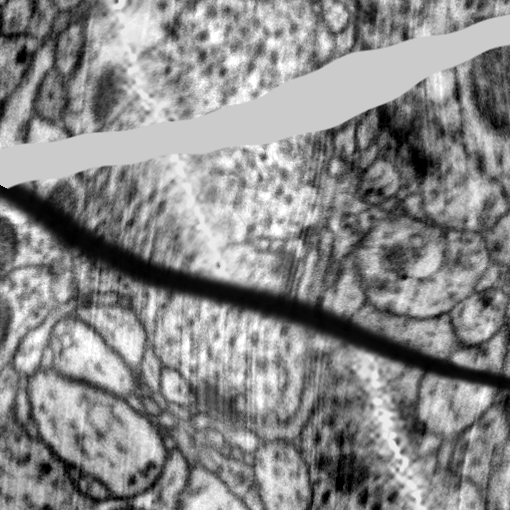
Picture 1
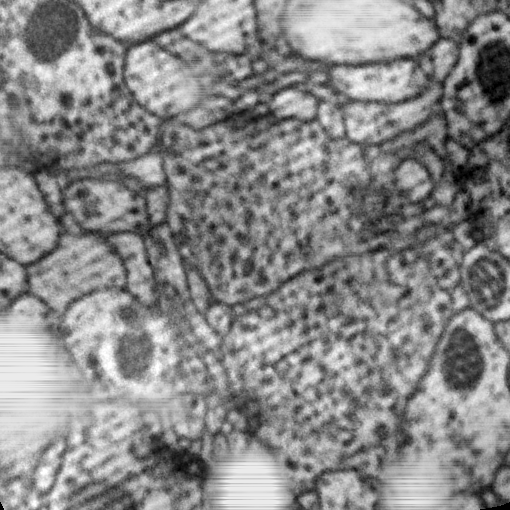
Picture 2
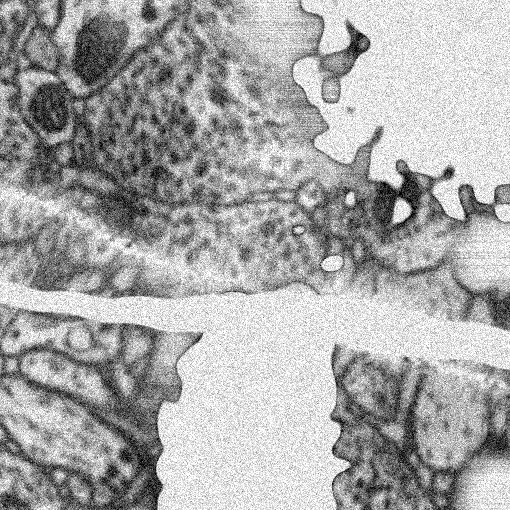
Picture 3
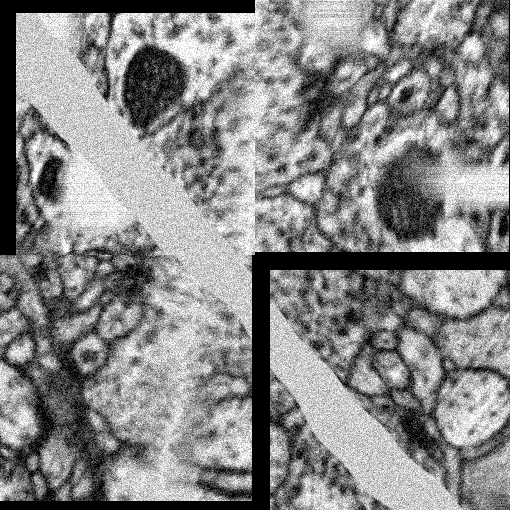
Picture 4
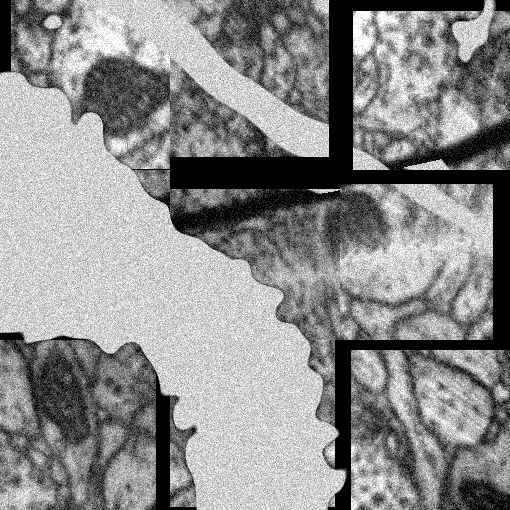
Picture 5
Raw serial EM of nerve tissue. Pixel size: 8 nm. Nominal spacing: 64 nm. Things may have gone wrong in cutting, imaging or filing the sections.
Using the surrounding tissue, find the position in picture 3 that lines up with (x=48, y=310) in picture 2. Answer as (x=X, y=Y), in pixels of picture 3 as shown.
(x=456, y=271)

